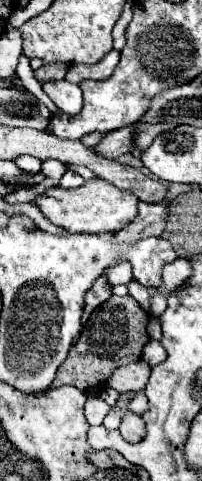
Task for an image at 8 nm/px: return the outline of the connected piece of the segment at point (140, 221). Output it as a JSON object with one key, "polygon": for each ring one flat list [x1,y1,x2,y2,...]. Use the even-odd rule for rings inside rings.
{"polygon":[[160,201,160,203,140,203,138,205,138,217,126,225,124,229,120,229,118,233,114,233,114,239,120,243,134,243,138,239,144,237,158,237,168,221,168,201]]}

